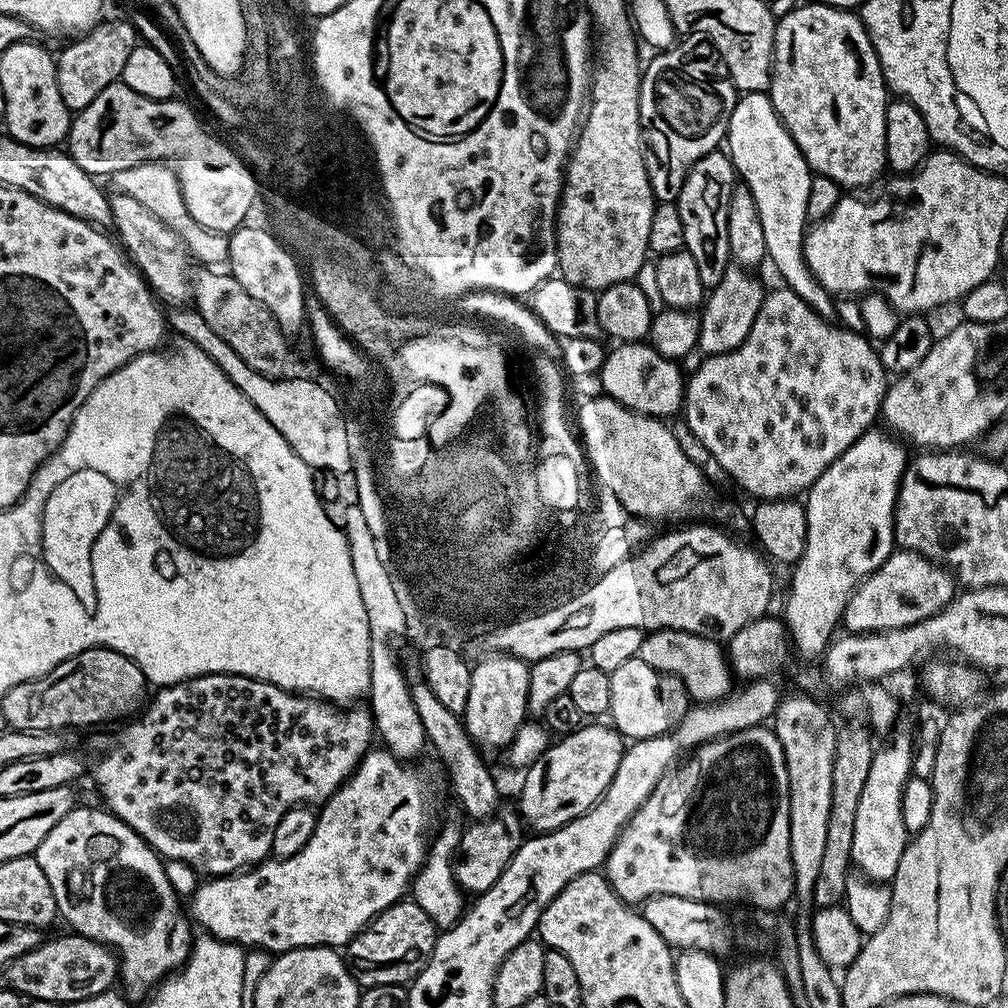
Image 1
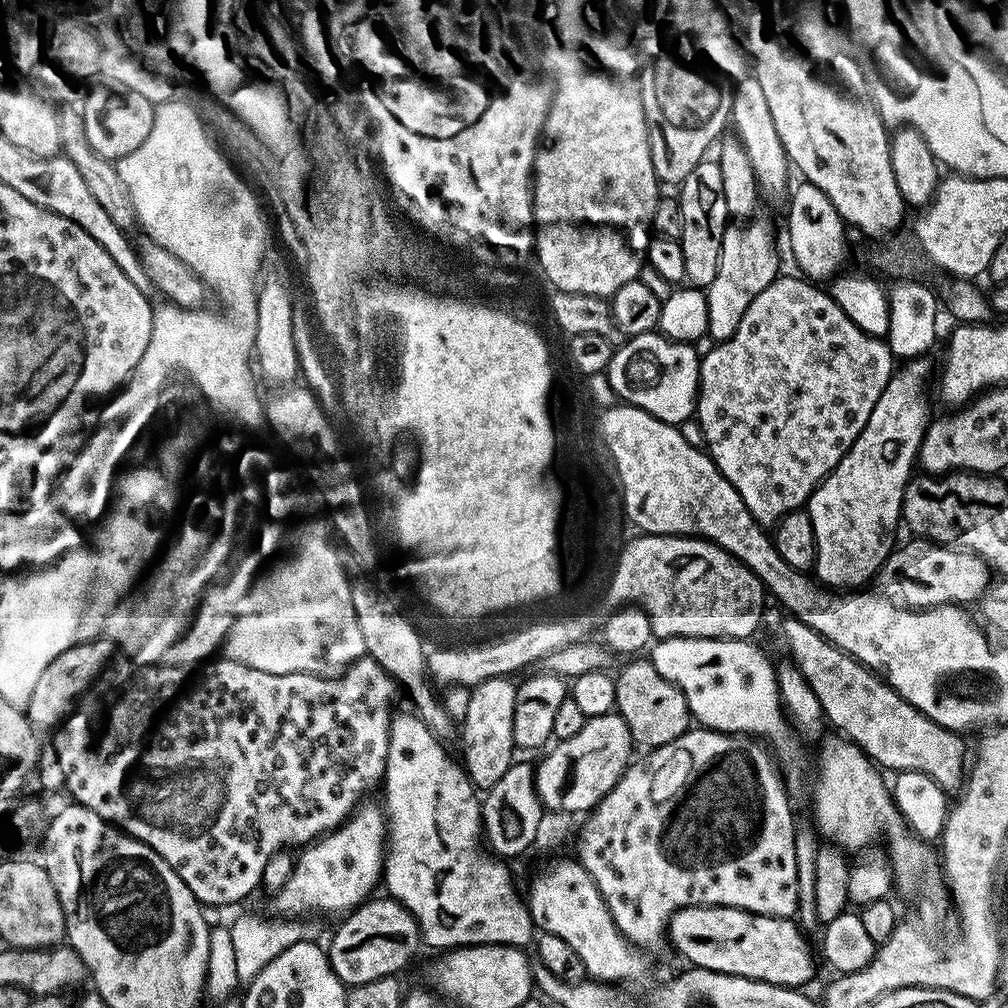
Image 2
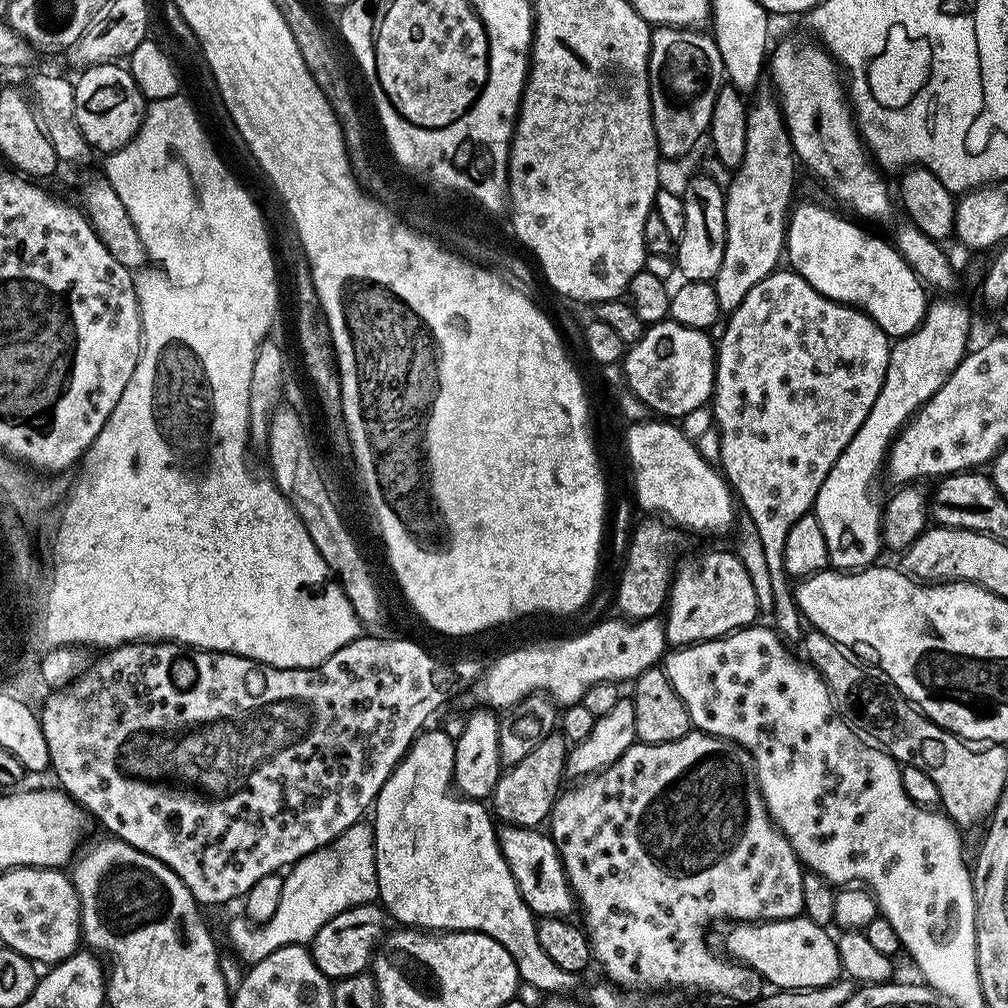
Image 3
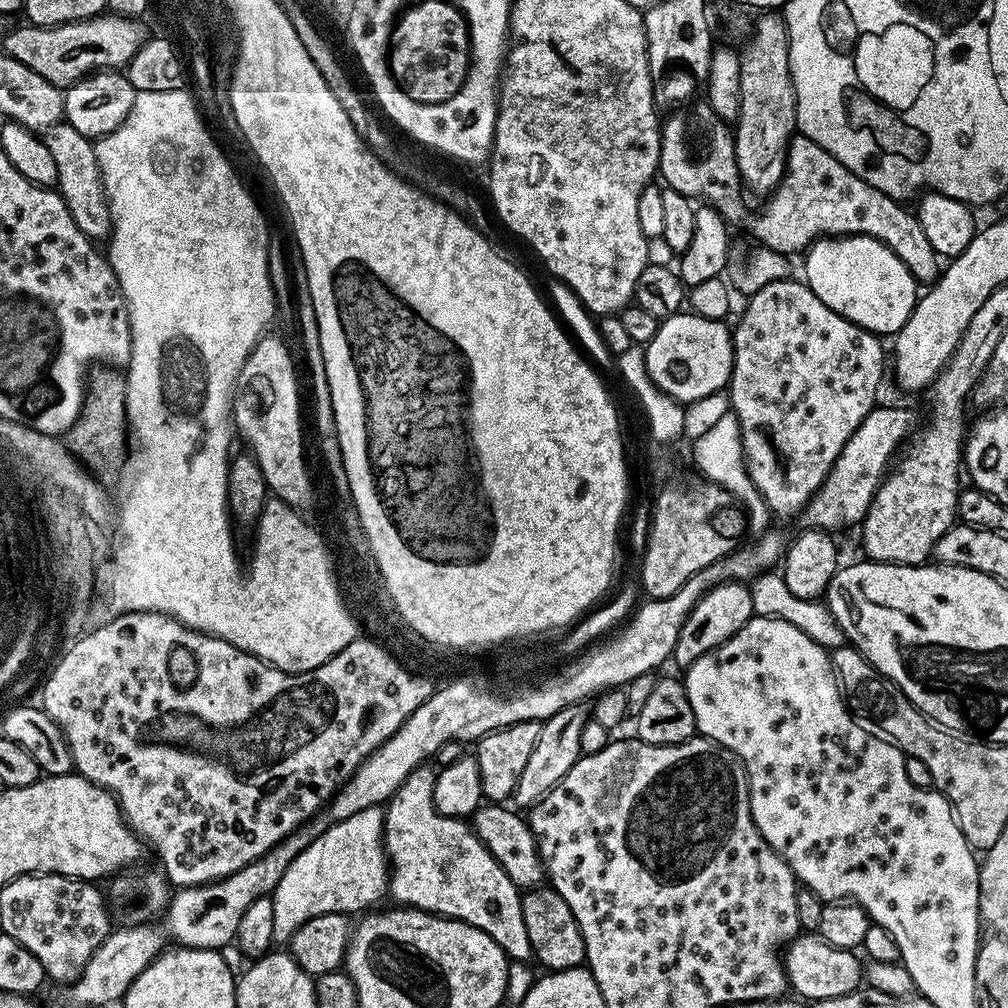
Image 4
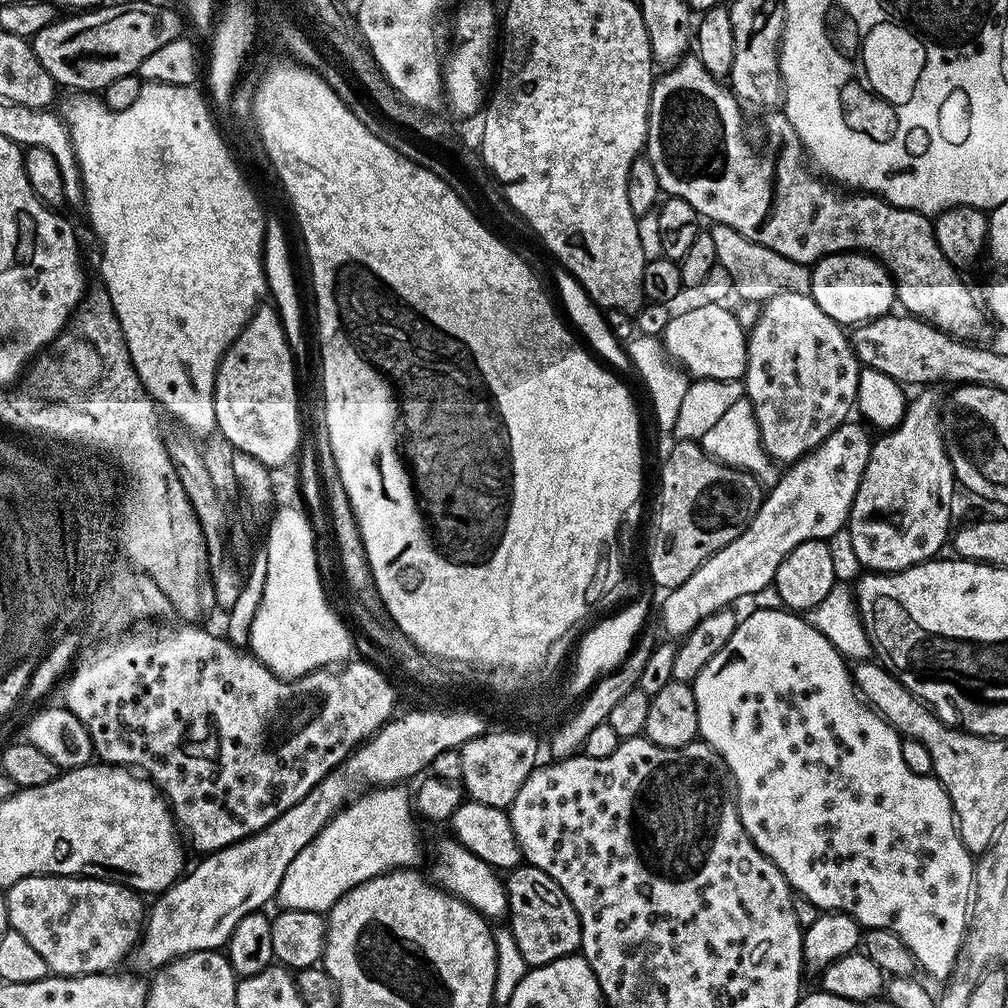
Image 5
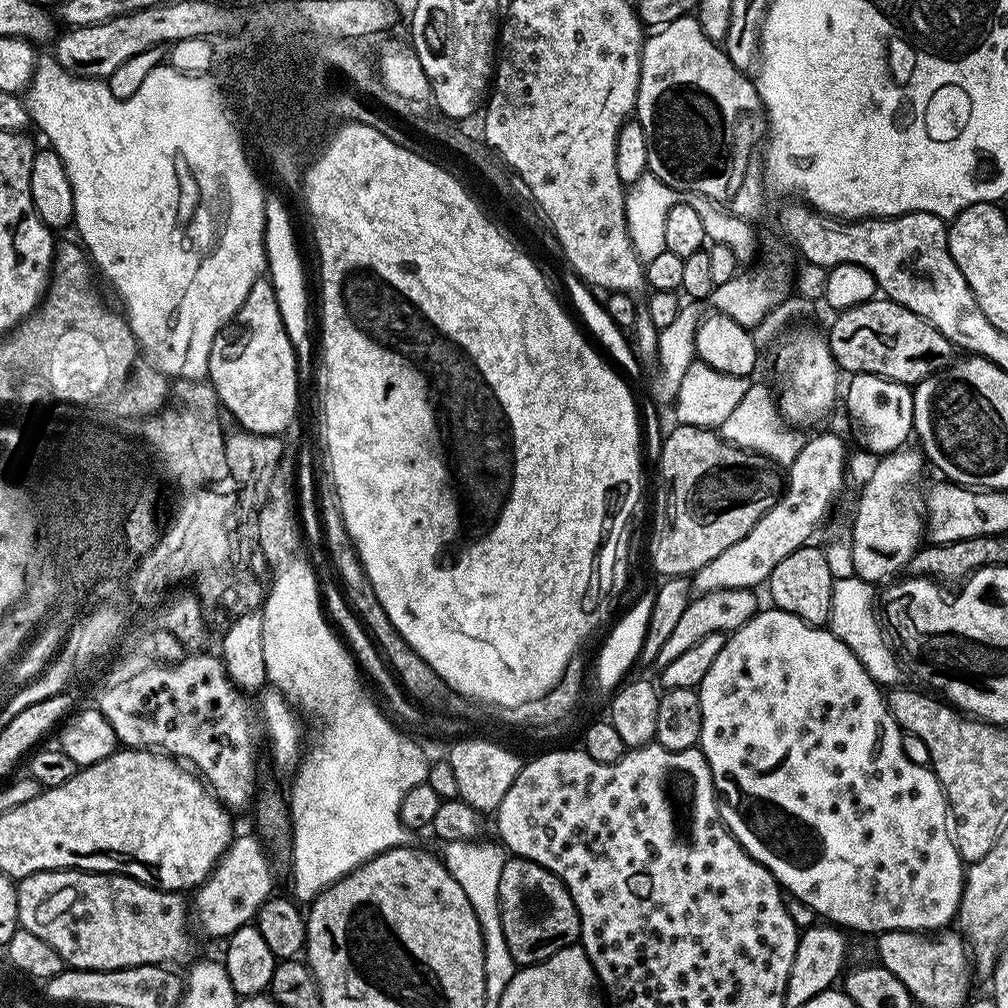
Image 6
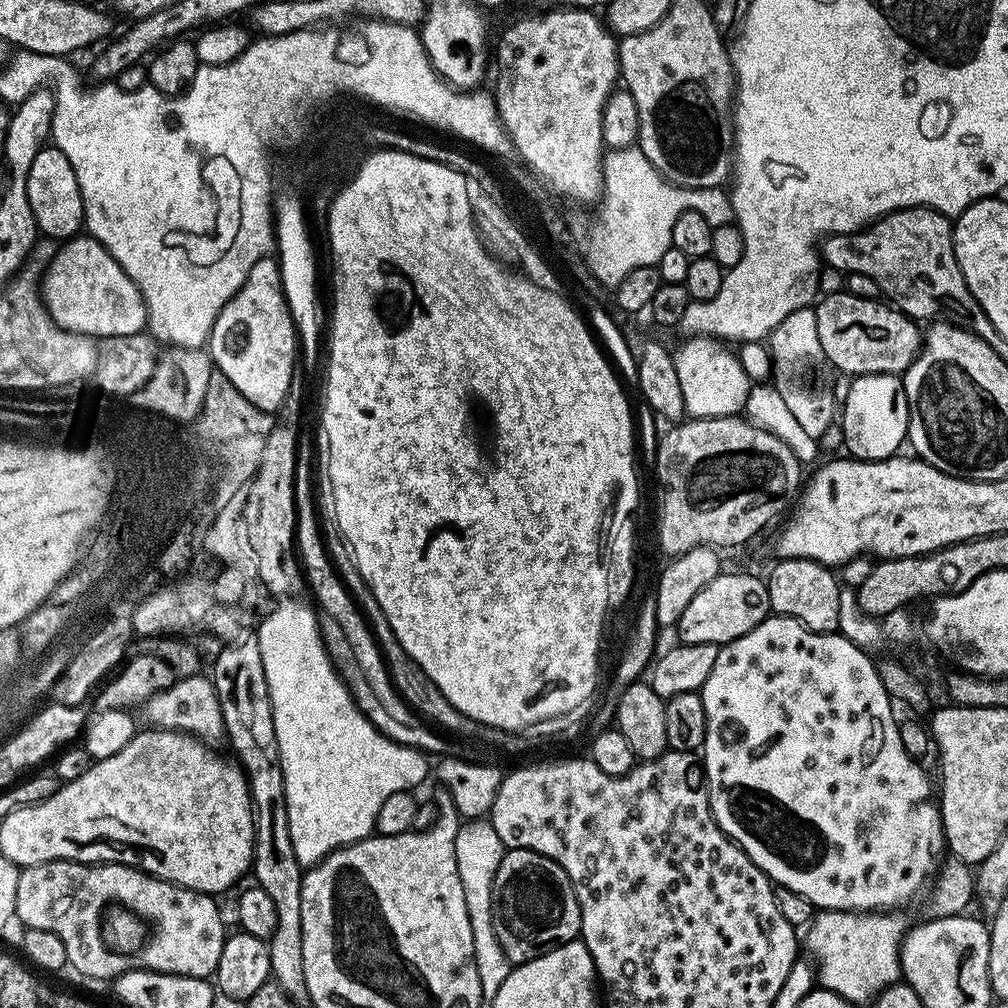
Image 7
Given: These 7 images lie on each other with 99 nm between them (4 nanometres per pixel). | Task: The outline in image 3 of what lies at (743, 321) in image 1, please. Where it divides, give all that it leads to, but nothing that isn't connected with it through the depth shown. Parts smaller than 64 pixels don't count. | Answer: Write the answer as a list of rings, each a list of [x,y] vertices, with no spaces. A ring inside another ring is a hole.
[[[757,91],[748,104],[748,129],[746,130],[746,154],[742,162],[731,173],[732,185],[724,193],[726,214],[726,246],[722,254],[722,266],[714,281],[721,313],[730,314],[740,305],[742,298],[772,272],[786,252],[786,229],[790,209],[793,207],[792,187],[796,184],[798,161],[792,151],[792,139],[784,124],[784,113],[780,110],[779,99],[771,91]]]

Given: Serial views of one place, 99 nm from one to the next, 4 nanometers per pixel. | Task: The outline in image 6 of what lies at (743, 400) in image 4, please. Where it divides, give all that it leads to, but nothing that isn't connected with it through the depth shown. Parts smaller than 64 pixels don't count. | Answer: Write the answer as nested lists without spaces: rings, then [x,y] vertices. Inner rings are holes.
[[[793,327],[776,348],[780,348],[776,352],[776,376],[784,383],[784,389],[778,392],[778,407],[780,415],[792,426],[810,424],[826,415],[835,406],[836,395],[842,392],[842,370],[836,365],[827,335],[798,327]]]

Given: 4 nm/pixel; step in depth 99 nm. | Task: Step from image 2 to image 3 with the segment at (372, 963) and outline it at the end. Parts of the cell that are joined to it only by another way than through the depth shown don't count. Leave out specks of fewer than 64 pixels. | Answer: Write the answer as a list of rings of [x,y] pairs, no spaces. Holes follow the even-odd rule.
[[[379,903],[359,904],[350,910],[342,910],[342,914],[334,914],[318,934],[314,934],[310,951],[314,958],[314,966],[322,970],[322,974],[335,982],[347,976],[356,976],[360,972],[368,972],[372,957],[376,955],[390,924],[389,917]]]

